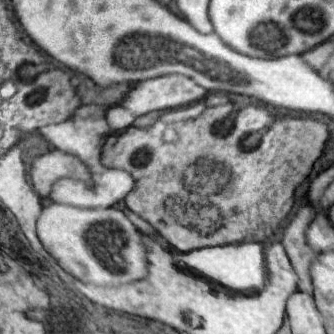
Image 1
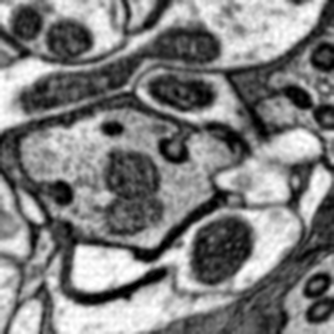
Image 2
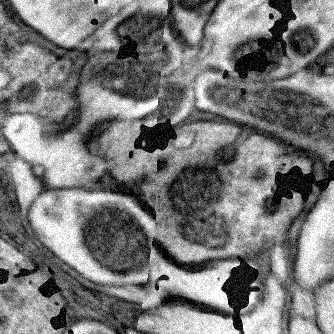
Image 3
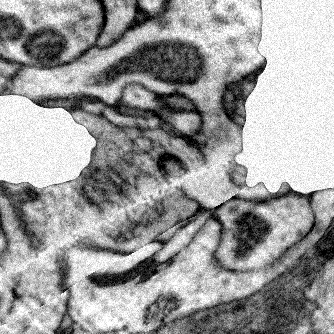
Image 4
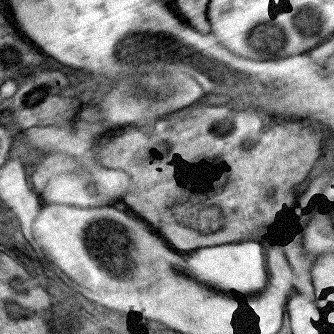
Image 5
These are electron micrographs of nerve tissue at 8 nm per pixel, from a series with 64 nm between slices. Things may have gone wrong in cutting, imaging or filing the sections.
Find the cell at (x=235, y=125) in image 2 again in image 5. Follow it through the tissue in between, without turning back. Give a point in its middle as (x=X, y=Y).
(x=131, y=100)

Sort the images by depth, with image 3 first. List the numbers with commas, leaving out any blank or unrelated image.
3, 2, 5, 1, 4

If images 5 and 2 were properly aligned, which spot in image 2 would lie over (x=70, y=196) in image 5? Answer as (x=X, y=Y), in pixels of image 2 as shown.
(x=263, y=196)

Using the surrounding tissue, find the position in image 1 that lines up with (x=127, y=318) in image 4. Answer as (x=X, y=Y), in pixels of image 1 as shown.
(x=225, y=327)

